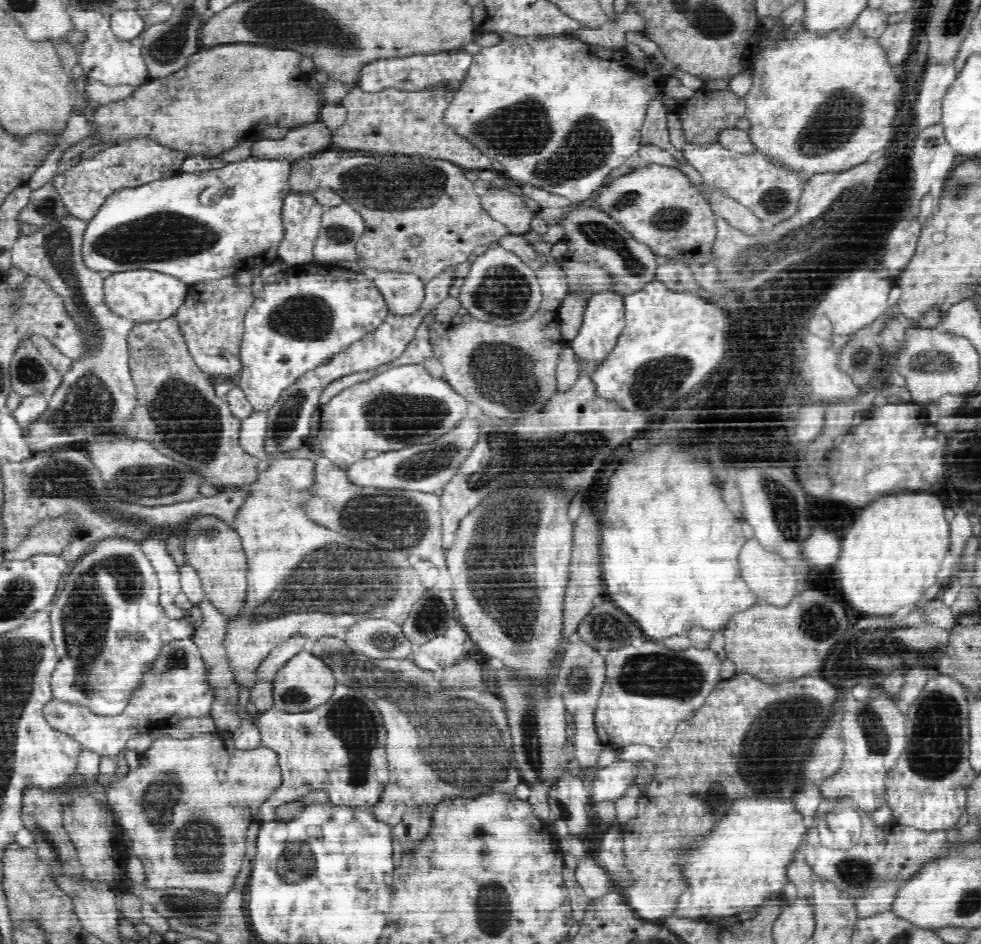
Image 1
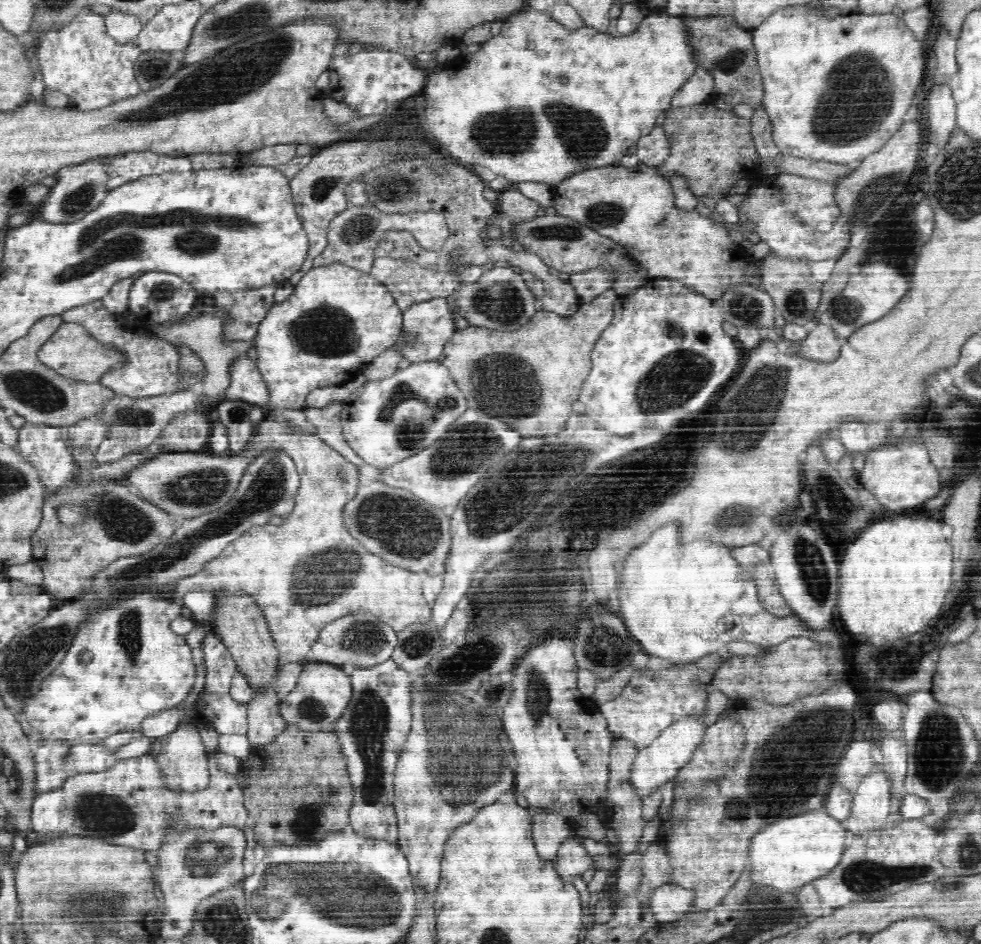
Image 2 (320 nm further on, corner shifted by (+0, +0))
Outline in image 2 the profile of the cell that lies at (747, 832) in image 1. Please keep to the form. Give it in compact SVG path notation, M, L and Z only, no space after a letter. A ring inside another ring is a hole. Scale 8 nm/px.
M825 808L770 824L752 838L750 866L747 868L752 870L750 881L784 893L796 892L838 866L845 842L845 822L832 818Z

